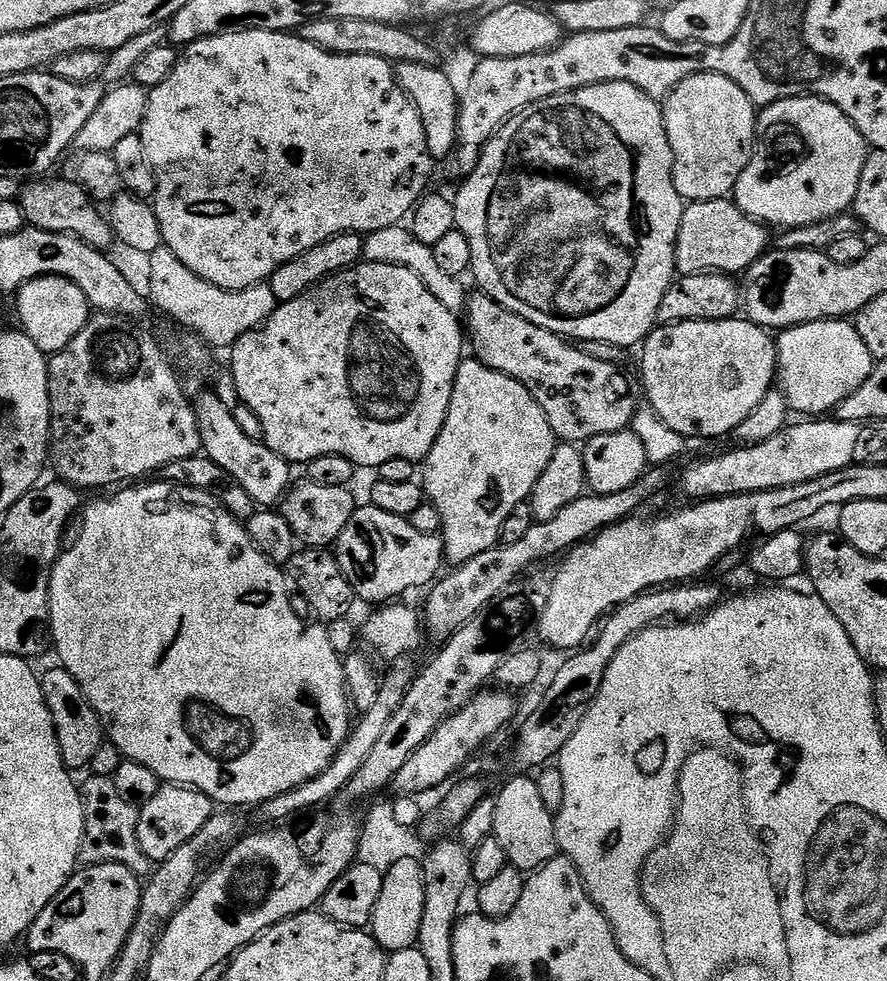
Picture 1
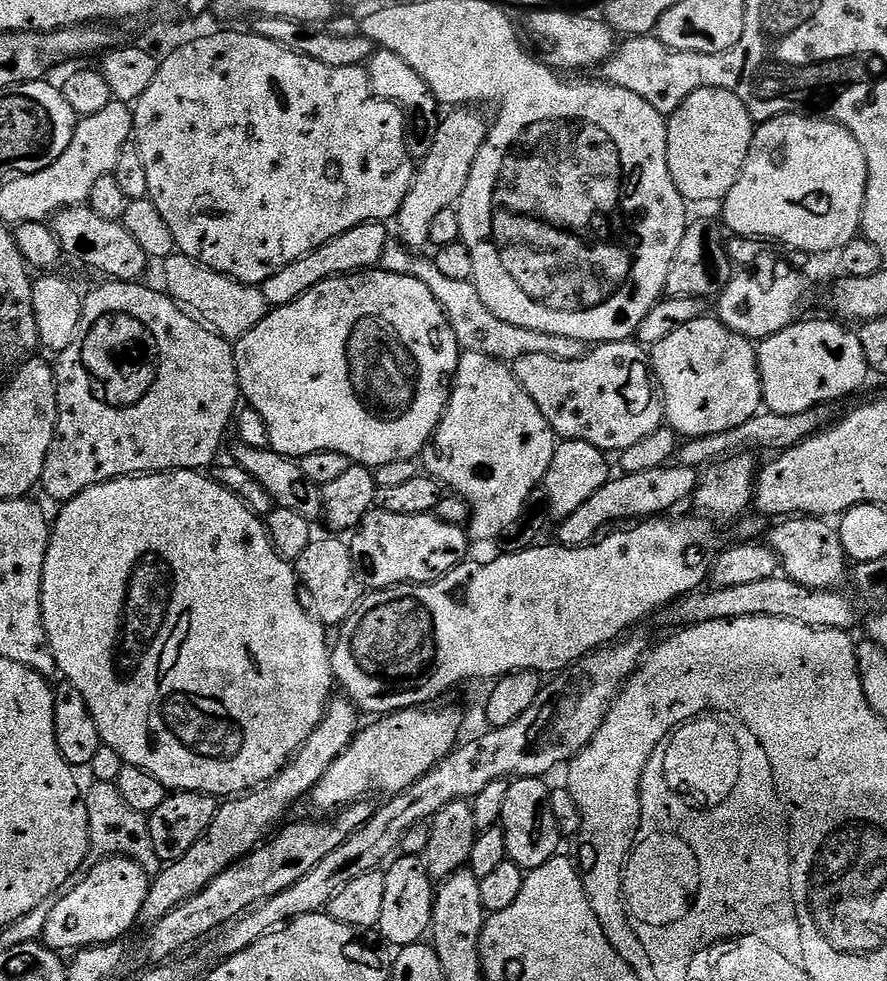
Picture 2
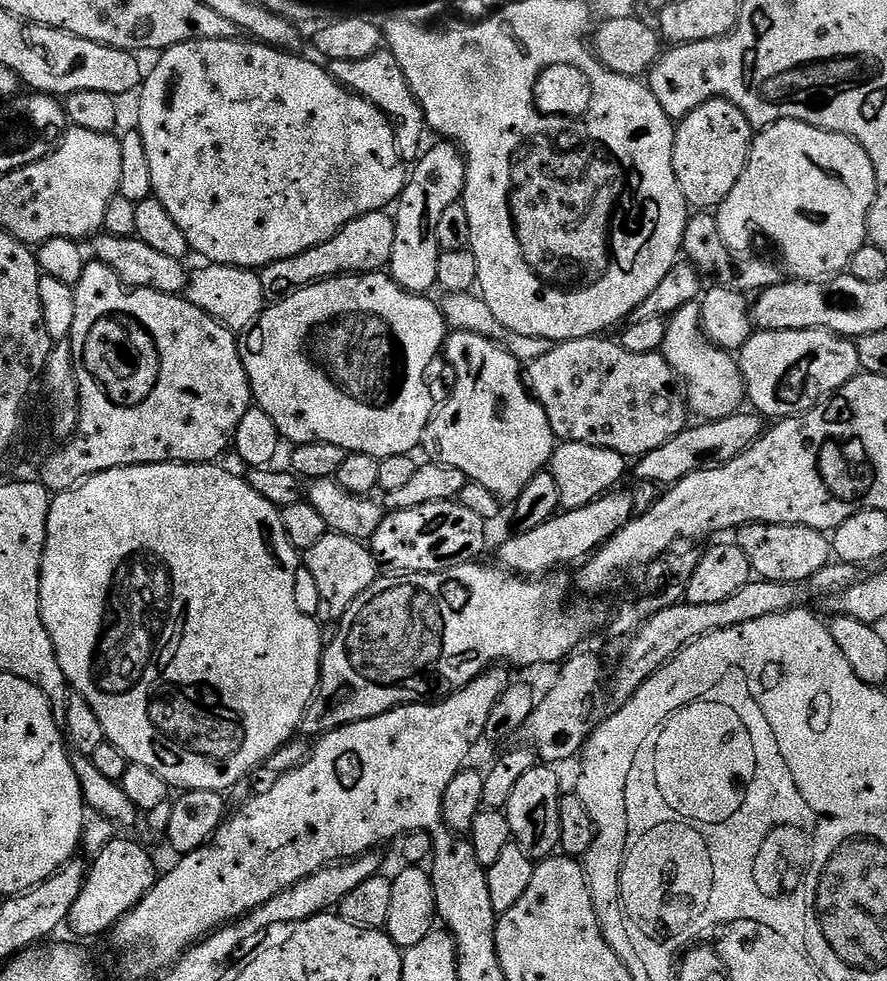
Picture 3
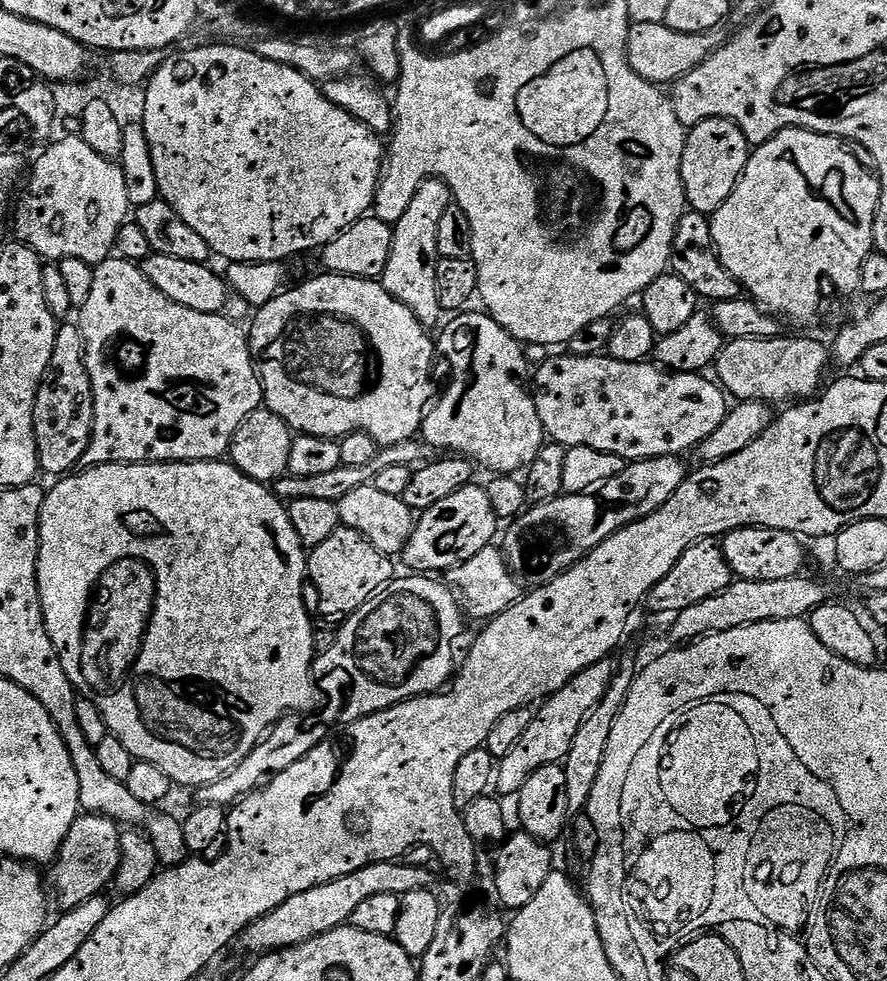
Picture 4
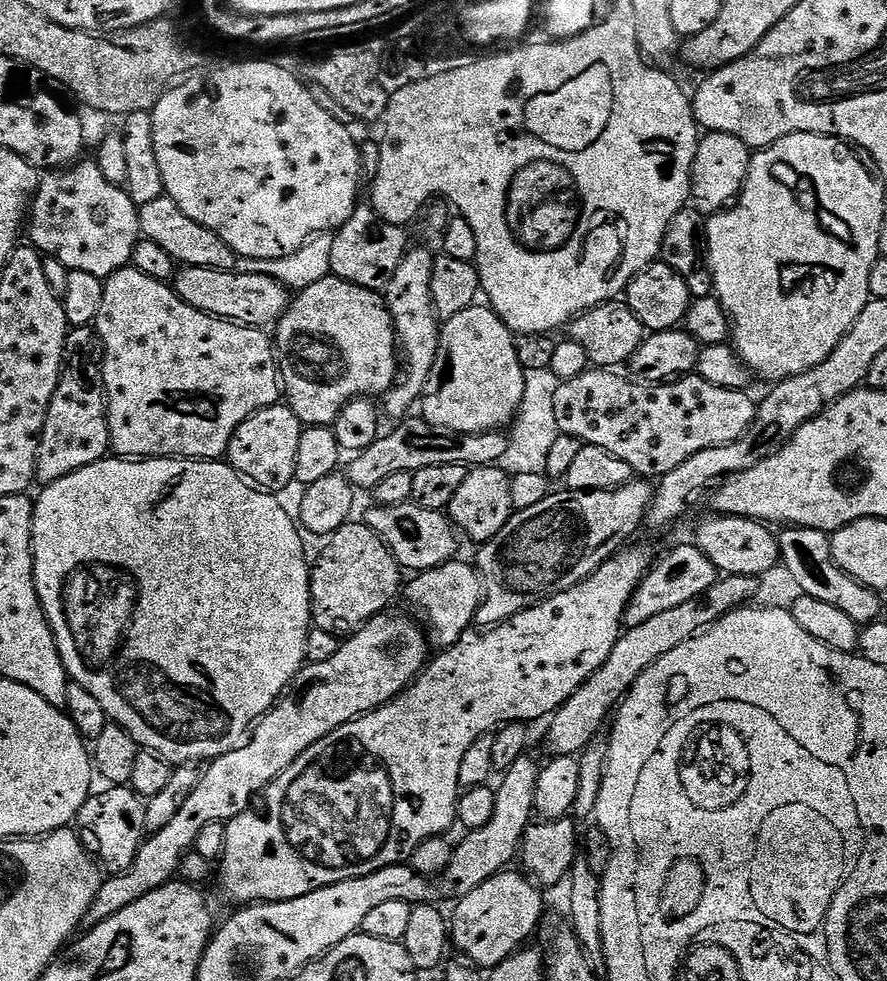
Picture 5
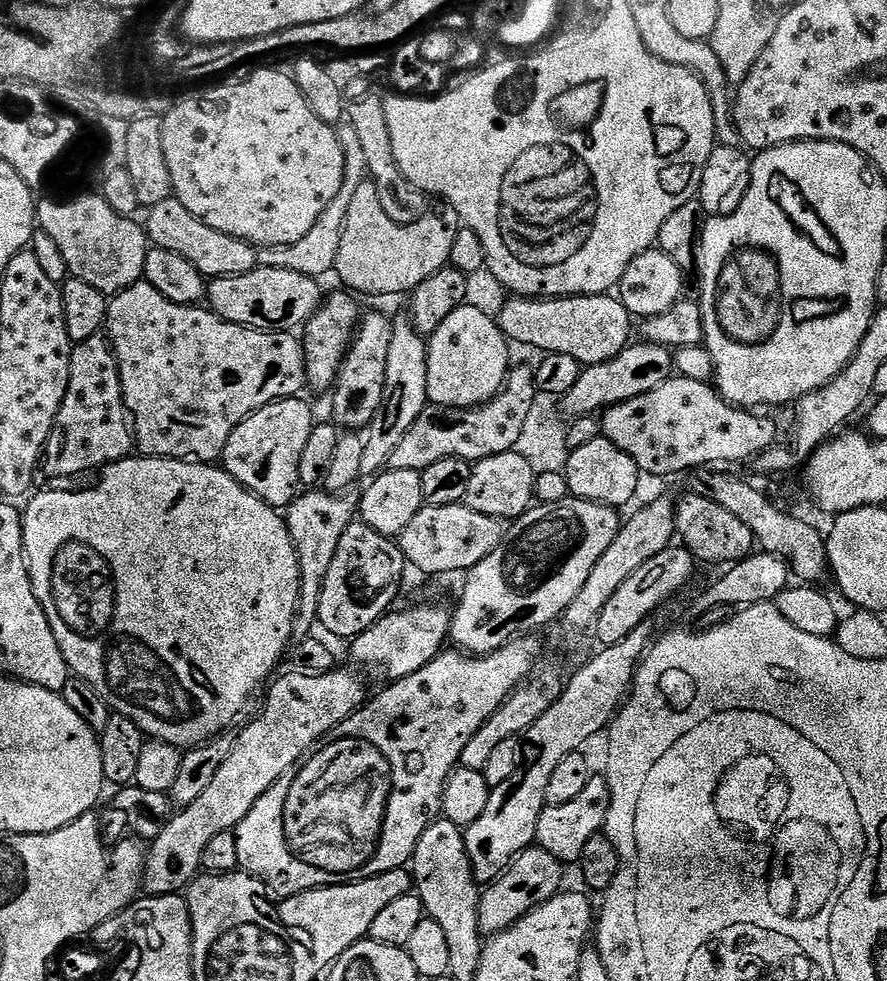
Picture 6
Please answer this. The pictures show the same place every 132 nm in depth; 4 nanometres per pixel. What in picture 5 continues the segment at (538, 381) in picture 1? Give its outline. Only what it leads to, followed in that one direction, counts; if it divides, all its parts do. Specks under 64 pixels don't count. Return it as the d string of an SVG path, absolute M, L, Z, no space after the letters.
M593 367L589 371L580 372L578 378L560 381L557 393L554 394L555 417L561 434L572 436L581 445L598 446L614 454L614 458L622 458L622 462L626 462L626 466L630 466L637 477L659 478L670 474L670 470L682 466L686 458L694 458L698 450L726 446L745 436L756 423L758 404L755 399L752 401L747 396L747 391L714 386L695 374L662 384L637 382L620 374L616 370Z

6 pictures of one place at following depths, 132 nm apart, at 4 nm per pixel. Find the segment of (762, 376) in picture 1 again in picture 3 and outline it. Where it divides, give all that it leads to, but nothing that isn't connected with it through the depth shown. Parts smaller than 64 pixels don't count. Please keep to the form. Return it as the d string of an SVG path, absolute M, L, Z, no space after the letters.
M699 303L687 304L672 315L667 321L668 329L664 335L662 355L664 361L682 381L686 389L689 409L695 415L697 412L700 415L697 417L705 421L721 420L736 415L745 407L744 379L740 373L737 357L726 349L718 347L704 335L700 310Z

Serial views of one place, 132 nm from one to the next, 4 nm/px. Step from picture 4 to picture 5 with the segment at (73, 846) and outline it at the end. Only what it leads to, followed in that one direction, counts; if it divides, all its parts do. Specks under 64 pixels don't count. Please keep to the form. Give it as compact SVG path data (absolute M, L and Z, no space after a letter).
M108 786L103 790L105 792L93 791L77 814L75 823L82 833L83 843L88 846L96 844L95 851L98 853L99 863L109 873L119 874L130 870L130 866L134 866L134 858L149 835L146 822L148 806L132 791L131 787Z

